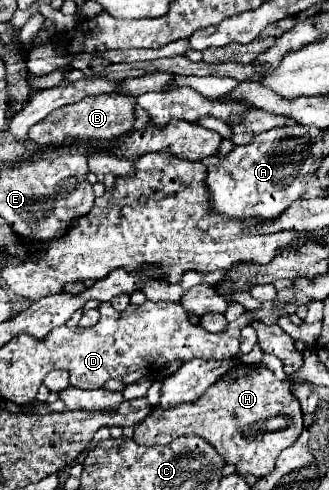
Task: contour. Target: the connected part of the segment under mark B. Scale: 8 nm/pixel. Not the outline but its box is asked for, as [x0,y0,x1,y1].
[28,94,136,146]

